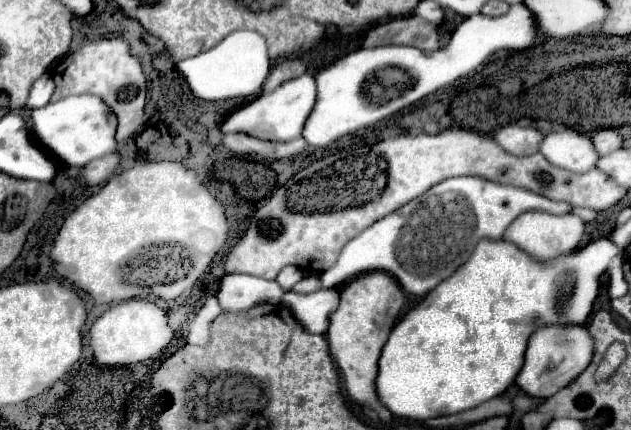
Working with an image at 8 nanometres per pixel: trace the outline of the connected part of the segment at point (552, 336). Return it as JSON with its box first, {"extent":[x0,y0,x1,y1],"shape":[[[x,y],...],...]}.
{"extent":[517,326,593,398],"shape":[[[545,326],[537,330],[525,352],[525,364],[517,374],[517,386],[535,398],[549,398],[563,386],[571,384],[591,362],[593,340],[585,326]]]}

